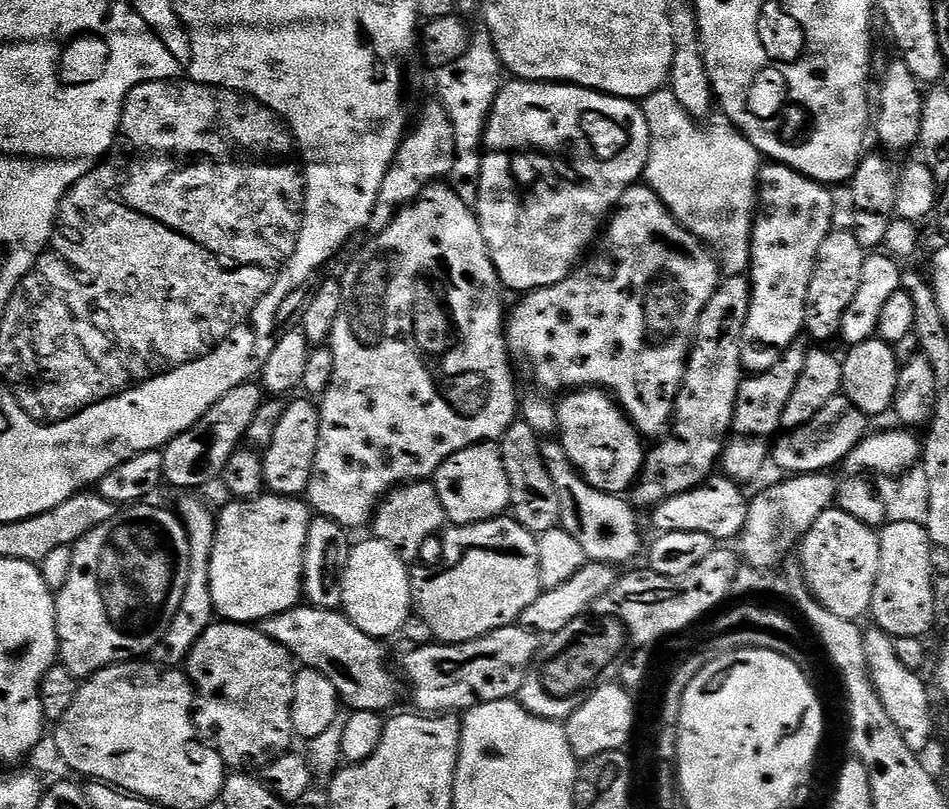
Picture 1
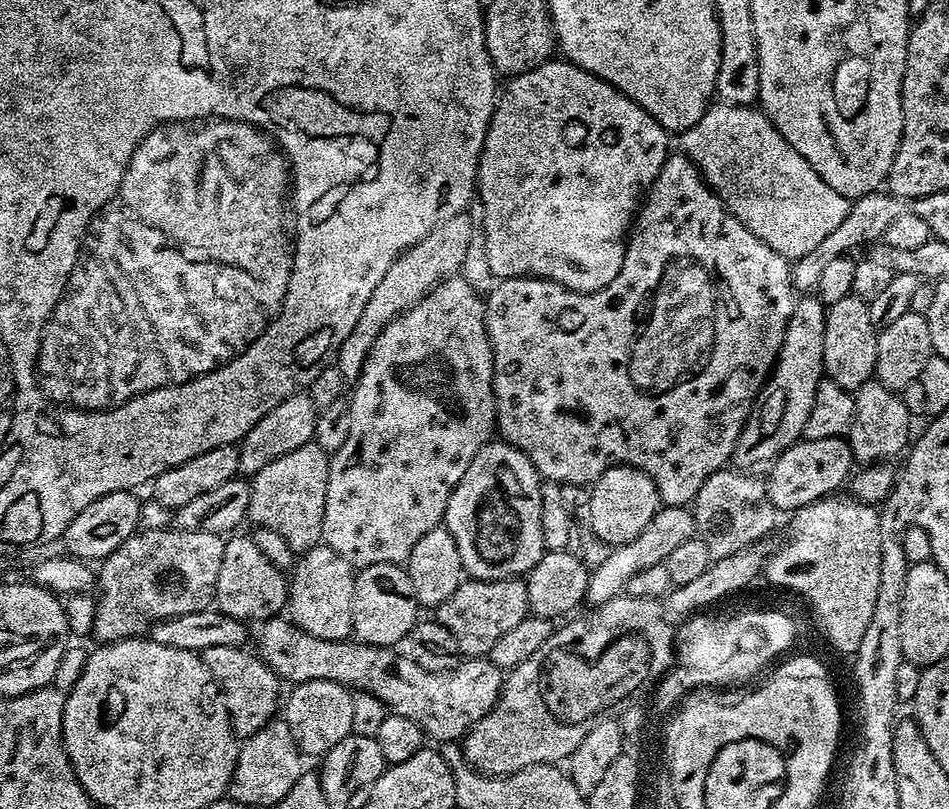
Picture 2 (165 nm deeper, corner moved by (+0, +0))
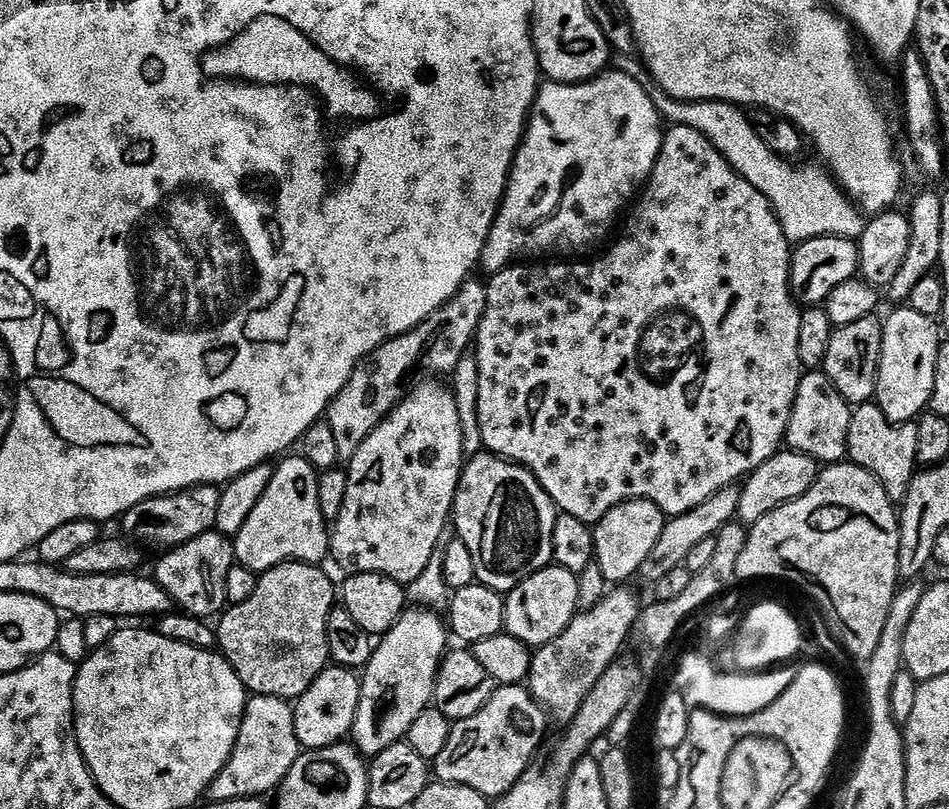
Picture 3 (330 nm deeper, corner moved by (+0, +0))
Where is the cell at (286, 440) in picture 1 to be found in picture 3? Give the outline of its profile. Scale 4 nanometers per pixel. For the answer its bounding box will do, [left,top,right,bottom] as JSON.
[234,454,330,574]

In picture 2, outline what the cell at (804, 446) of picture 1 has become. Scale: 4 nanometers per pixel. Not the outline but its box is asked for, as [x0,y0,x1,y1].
[767,439,854,514]

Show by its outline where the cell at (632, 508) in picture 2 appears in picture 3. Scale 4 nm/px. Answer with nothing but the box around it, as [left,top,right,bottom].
[592,500,665,585]

